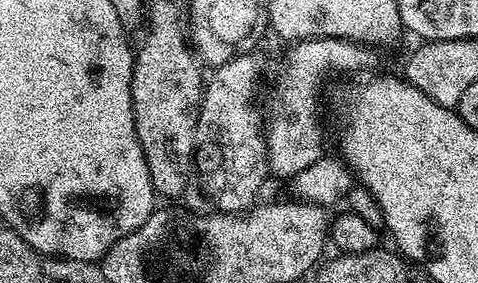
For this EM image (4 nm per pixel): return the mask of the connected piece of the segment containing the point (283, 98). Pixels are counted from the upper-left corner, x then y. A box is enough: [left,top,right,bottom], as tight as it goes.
[264,38,372,180]

